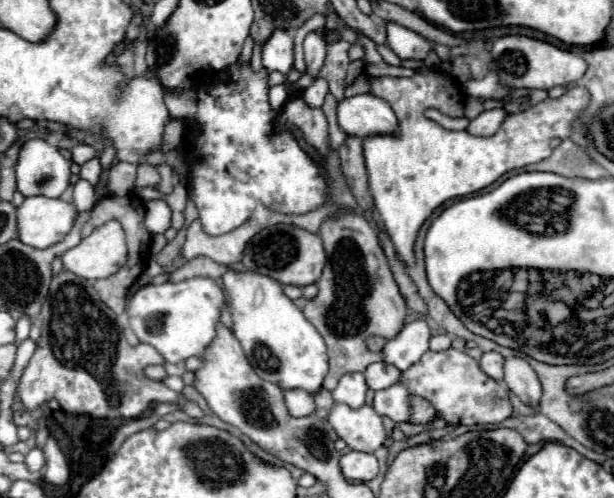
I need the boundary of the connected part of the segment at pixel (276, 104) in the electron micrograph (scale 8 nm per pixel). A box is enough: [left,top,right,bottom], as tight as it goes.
[269,84,287,112]

